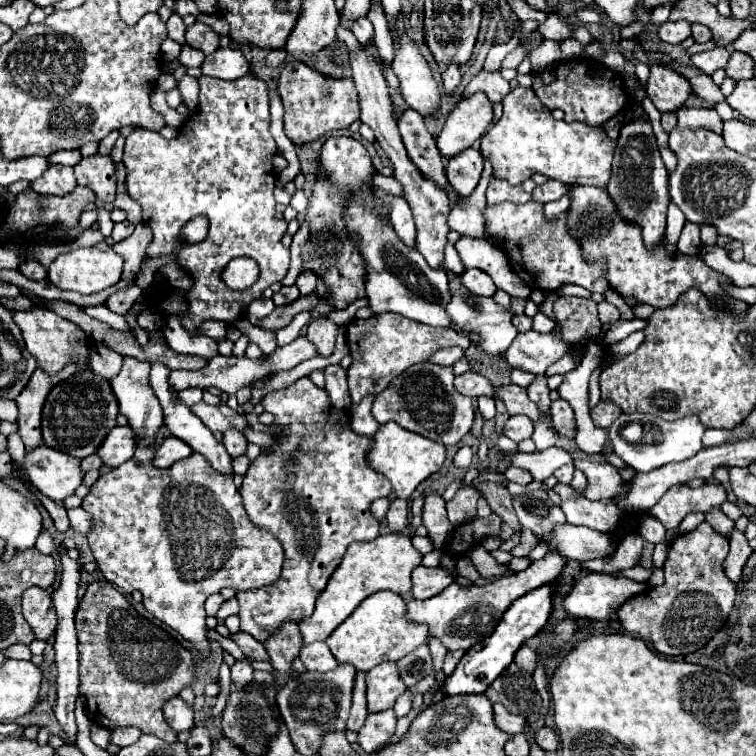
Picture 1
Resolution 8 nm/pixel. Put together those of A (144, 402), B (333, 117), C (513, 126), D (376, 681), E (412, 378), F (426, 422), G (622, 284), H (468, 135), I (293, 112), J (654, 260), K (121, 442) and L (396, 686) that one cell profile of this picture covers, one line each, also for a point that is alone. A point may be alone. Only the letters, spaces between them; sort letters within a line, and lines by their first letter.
A
B I
C
D L
E F
G J
H
K

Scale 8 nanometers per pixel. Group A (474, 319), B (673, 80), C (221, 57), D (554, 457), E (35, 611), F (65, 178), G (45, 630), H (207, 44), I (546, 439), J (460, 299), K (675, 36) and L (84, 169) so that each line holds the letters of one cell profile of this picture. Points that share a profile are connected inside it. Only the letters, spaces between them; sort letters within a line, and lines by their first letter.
A J
B
C
D
E G
F
H
I
K
L

